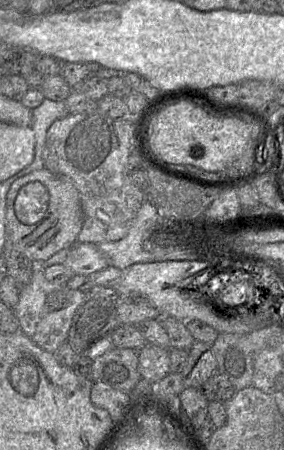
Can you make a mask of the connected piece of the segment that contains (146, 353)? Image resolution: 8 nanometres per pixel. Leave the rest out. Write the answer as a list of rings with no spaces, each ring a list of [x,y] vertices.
[[[146,344],[138,351],[138,371],[141,378],[157,382],[170,373],[169,350]]]

